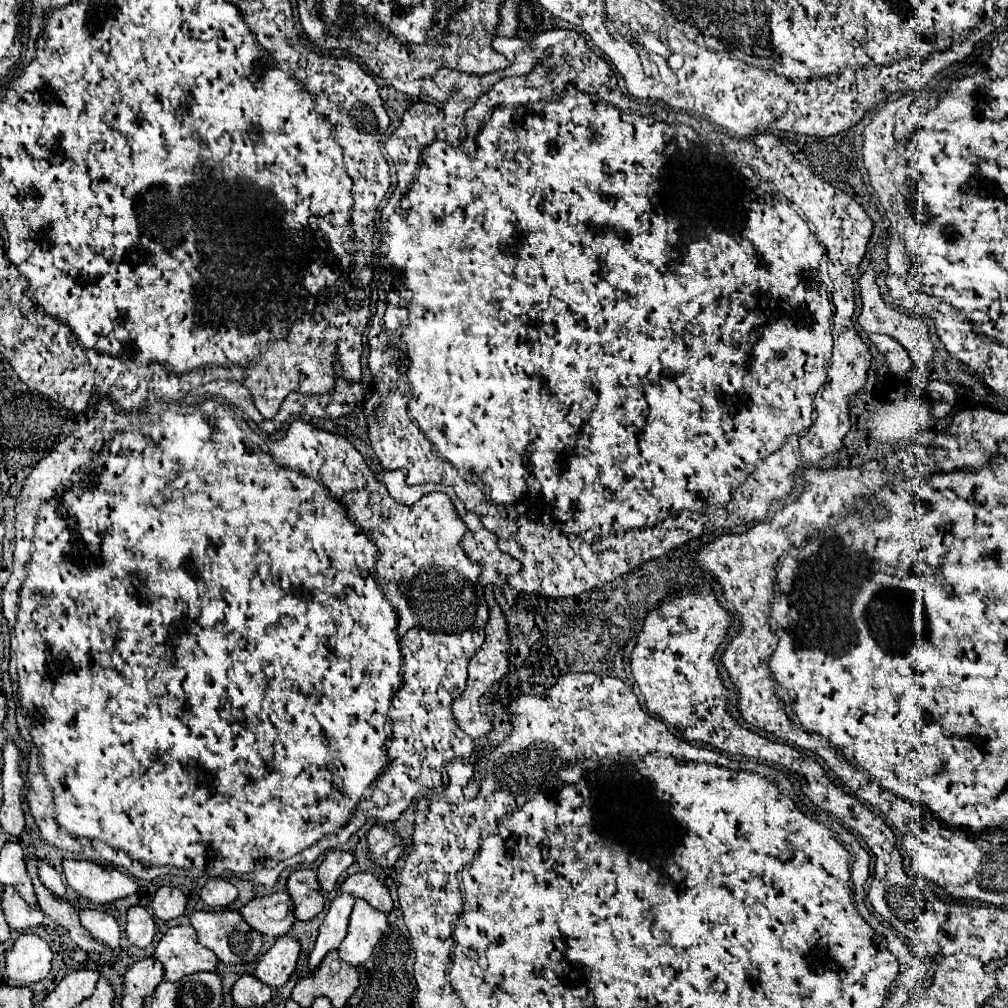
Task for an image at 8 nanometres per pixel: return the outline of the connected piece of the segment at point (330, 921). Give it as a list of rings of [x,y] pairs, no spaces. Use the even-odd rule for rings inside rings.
[[[344,892],[342,894],[336,894],[336,898],[332,900],[330,910],[328,910],[328,914],[324,918],[324,924],[320,926],[318,940],[316,940],[314,950],[310,954],[310,960],[308,960],[310,970],[314,970],[322,962],[322,958],[326,956],[328,950],[338,948],[340,942],[346,938],[348,918],[350,918],[354,900],[356,898],[352,894],[344,894]]]

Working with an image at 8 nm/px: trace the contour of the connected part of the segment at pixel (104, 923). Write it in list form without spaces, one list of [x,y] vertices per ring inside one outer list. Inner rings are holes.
[[[80,910],[80,922],[96,940],[100,940],[112,948],[120,946],[120,936],[122,936],[120,926],[108,912]]]

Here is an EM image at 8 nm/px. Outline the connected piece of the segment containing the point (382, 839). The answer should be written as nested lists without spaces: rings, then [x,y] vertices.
[[[374,826],[368,832],[368,844],[372,858],[380,864],[380,868],[394,866],[394,862],[404,854],[406,848],[406,842],[396,832],[382,826]]]

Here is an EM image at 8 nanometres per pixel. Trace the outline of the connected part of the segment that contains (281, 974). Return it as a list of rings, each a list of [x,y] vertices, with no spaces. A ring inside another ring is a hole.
[[[280,936],[276,944],[266,954],[260,956],[254,976],[272,988],[282,986],[296,970],[300,950],[302,950],[300,940],[290,936]]]

